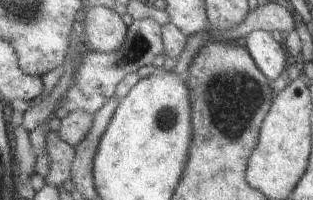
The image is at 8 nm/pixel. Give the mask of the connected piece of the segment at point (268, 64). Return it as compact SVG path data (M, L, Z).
M259 29L258 31L252 32L247 37L247 47L249 48L250 54L253 55L254 60L261 70L272 80L276 80L280 77L286 77L286 67L292 60L285 44L280 44L269 31Z

